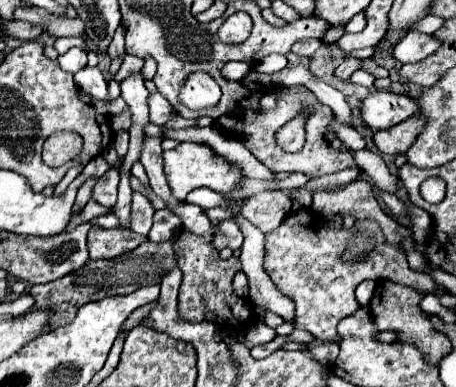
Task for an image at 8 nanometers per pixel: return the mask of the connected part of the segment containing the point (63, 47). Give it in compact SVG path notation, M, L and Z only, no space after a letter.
M62 37L62 39L58 39L58 41L54 43L54 47L58 49L58 53L66 53L66 51L72 49L72 47L80 47L80 49L88 51L88 49L84 47L84 41L78 39L78 37Z

